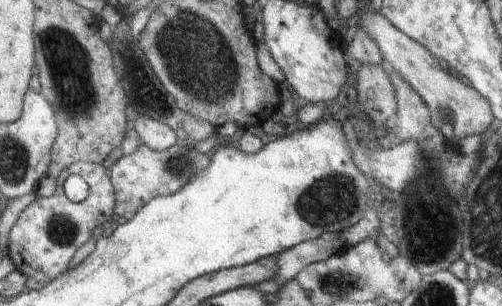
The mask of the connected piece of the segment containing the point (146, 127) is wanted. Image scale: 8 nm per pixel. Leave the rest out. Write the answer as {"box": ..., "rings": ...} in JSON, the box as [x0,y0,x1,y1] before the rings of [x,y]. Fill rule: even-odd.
{"box":[134,116,179,150],"rings":[[[144,116],[135,117],[134,119],[134,129],[140,139],[140,143],[150,148],[150,150],[166,150],[179,142],[175,131],[158,122],[158,120]]]}

